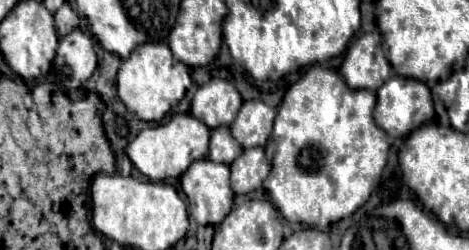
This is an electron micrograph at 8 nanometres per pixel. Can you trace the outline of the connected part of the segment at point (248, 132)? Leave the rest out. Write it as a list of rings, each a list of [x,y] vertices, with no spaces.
[[[261,100],[243,102],[237,120],[233,120],[231,124],[231,134],[243,148],[265,146],[269,134],[273,132],[273,120],[275,110],[265,102]]]

